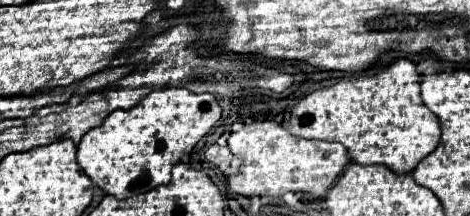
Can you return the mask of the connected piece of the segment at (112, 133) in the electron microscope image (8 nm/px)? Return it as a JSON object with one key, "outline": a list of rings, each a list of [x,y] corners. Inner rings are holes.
{"outline":[[[157,89],[141,99],[133,109],[113,111],[99,127],[89,129],[81,143],[77,145],[77,163],[89,175],[89,179],[101,187],[105,193],[117,199],[127,199],[145,193],[153,187],[169,183],[171,169],[181,161],[183,153],[191,153],[201,137],[205,137],[211,127],[221,119],[221,107],[211,93],[191,93],[187,89]]]}

